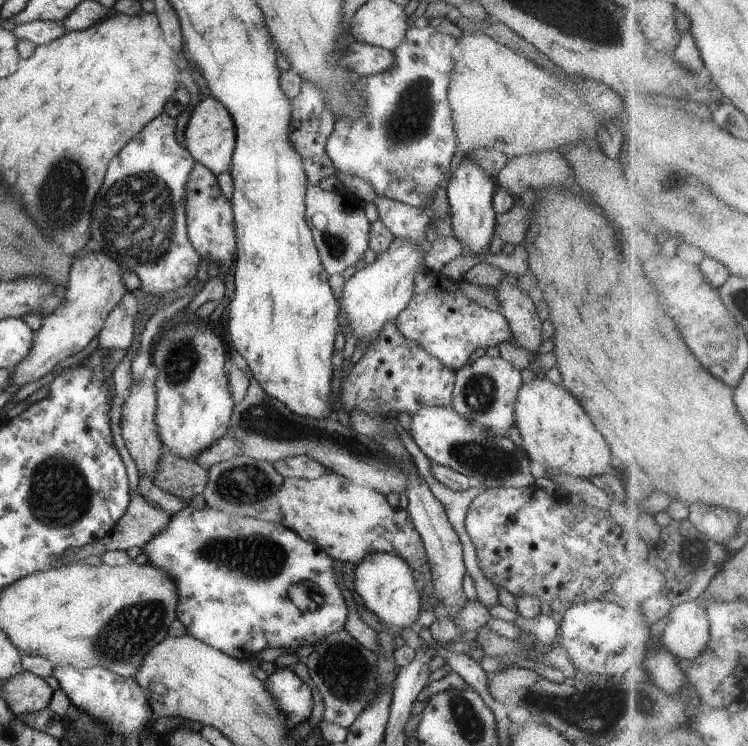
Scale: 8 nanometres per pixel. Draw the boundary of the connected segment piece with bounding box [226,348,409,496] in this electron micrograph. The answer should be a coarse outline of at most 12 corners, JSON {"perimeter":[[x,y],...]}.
{"perimeter":[[249,380],[226,434],[271,463],[306,455],[384,496],[409,474],[336,417],[293,413]]}

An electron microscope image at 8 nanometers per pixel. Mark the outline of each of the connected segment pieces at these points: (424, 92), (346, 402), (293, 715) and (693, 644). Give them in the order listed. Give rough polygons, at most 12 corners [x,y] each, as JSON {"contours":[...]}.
{"contours":[[[411,27],[325,151],[429,209],[451,177],[457,40]],[[395,322],[342,378],[339,400],[393,425],[450,407],[454,373]],[[291,667],[265,685],[289,728],[310,720],[311,688]],[[700,600],[675,606],[665,643],[695,661],[710,648],[711,618]]]}

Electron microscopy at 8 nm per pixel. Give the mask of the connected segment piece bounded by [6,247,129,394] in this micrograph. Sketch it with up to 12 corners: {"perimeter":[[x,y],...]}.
{"perimeter":[[94,247],[70,268],[7,392],[82,352],[129,291]]}

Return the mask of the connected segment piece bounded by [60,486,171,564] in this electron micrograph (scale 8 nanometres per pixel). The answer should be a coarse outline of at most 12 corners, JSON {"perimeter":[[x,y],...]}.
{"perimeter":[[132,490],[124,516],[104,538],[64,562],[128,551],[158,534],[171,514]]}

